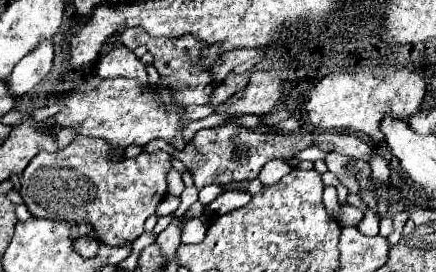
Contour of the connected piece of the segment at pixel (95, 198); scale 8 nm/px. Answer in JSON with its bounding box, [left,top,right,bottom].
[21,136,173,246]

